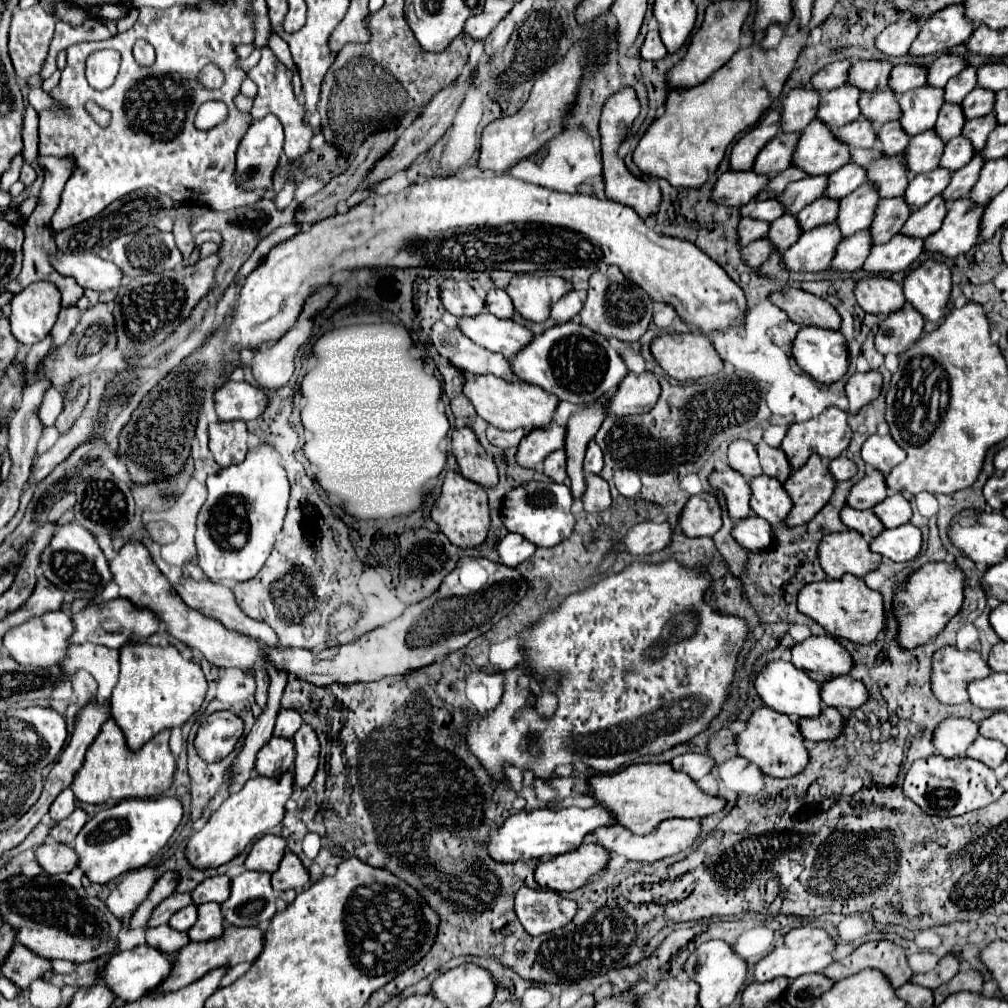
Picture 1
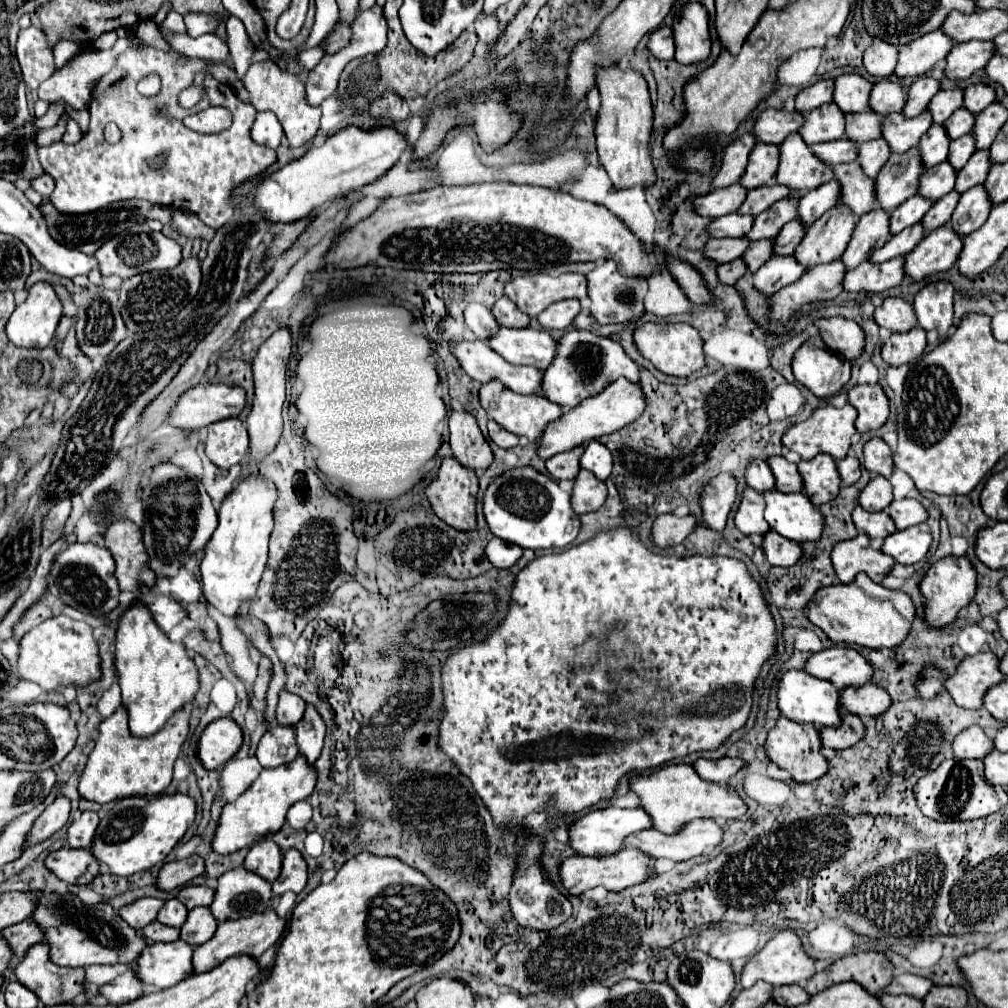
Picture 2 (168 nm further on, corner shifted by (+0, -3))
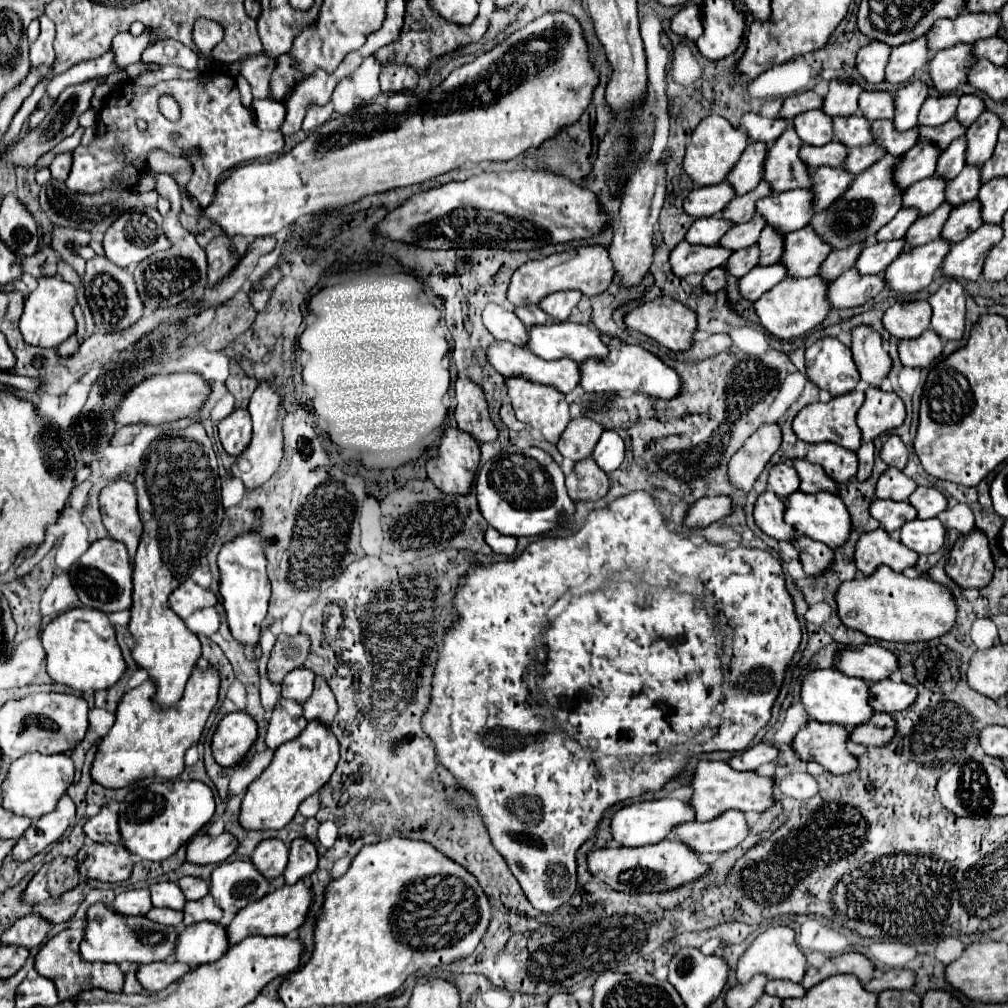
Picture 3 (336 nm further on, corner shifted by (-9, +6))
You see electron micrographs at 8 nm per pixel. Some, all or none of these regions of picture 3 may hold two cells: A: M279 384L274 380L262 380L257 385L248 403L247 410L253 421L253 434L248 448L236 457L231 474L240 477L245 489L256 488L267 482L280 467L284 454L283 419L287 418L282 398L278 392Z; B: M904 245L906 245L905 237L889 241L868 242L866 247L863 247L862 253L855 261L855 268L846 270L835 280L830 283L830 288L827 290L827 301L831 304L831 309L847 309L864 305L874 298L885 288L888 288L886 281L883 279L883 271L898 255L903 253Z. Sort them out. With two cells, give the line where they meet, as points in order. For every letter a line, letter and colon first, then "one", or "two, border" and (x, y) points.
A: one
B: two, border (854, 268), (862, 274), (882, 273)

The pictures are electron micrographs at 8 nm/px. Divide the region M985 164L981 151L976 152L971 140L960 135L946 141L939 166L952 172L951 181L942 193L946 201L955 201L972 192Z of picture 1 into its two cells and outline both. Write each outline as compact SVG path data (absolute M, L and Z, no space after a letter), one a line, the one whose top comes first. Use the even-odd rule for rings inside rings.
M963 135L956 136L946 141L939 166L948 168L950 172L956 172L959 168L963 168L964 164L968 164L975 153L976 150L969 138Z
M979 151L974 154L973 159L968 164L963 165L963 168L952 172L951 181L942 193L943 199L948 202L955 201L971 193L973 185L978 182L978 176L980 176L984 164L984 157Z

